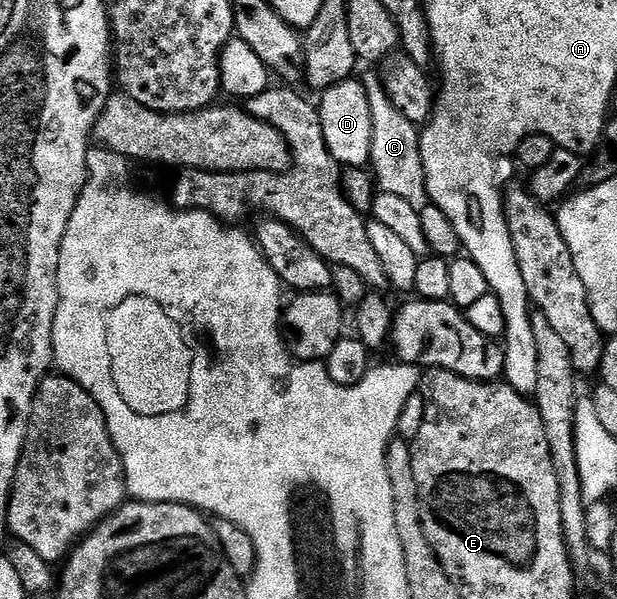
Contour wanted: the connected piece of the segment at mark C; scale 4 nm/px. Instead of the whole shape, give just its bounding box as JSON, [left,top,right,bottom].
[360,70,430,210]

